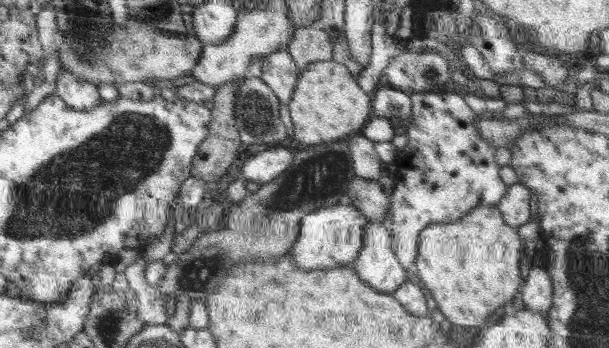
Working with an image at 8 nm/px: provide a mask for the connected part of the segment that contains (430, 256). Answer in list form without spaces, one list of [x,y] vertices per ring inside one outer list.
[[[493,205],[475,207],[458,221],[433,223],[422,229],[413,270],[421,278],[426,290],[433,294],[439,310],[447,320],[457,326],[477,326],[478,330],[497,308],[515,298],[523,280],[519,271],[519,260],[523,256],[522,239],[516,229],[503,220],[500,210]]]

